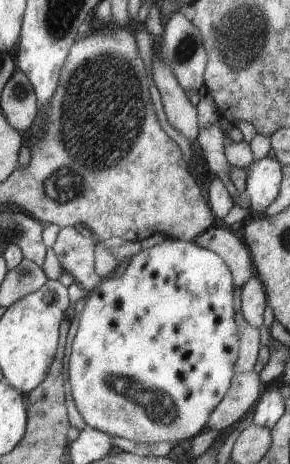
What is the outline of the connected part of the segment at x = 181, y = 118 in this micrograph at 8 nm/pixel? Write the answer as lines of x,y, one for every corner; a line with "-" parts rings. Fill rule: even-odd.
155,48
153,51
152,78
161,94
167,119
181,135
194,141
201,129
199,114
196,114
197,106
192,106
171,66
156,54

